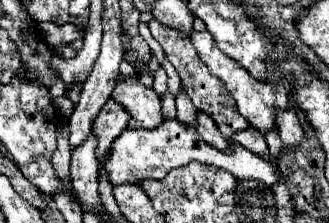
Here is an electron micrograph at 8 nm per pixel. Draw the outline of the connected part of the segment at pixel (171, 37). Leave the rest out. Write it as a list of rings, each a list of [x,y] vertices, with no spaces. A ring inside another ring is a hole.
[[[155,18],[149,22],[149,30],[151,30],[153,38],[163,46],[163,52],[165,52],[165,56],[169,58],[169,62],[171,62],[171,64],[175,66],[175,70],[179,72],[181,82],[183,82],[183,88],[187,90],[187,94],[189,94],[193,106],[195,106],[197,110],[205,112],[207,116],[211,116],[213,122],[215,122],[215,126],[221,130],[221,134],[223,134],[227,140],[229,140],[235,132],[241,132],[241,130],[249,128],[249,122],[237,112],[237,108],[235,108],[235,104],[233,104],[233,98],[229,96],[225,84],[223,84],[217,76],[213,76],[213,74],[209,72],[209,68],[201,62],[201,58],[197,56],[197,52],[195,52],[195,48],[193,48],[193,44],[191,44],[191,40],[189,40],[187,34],[177,32],[177,30],[171,30],[171,28],[165,28],[165,26],[163,26],[159,20],[155,20]]]

